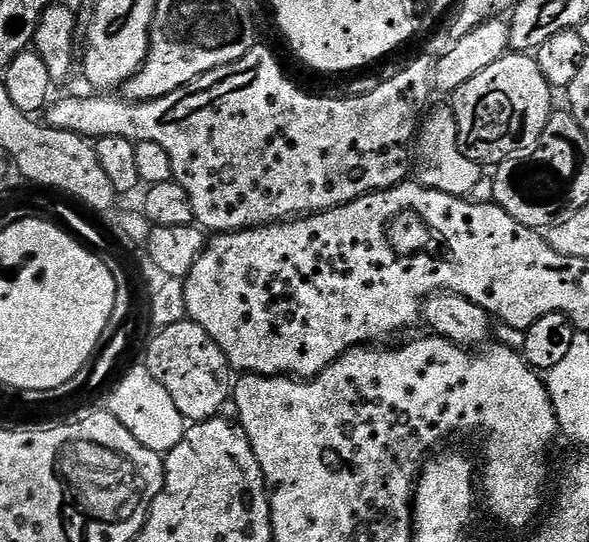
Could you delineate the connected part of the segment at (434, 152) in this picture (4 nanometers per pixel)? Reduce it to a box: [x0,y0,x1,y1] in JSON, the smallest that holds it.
[412,102,484,198]

